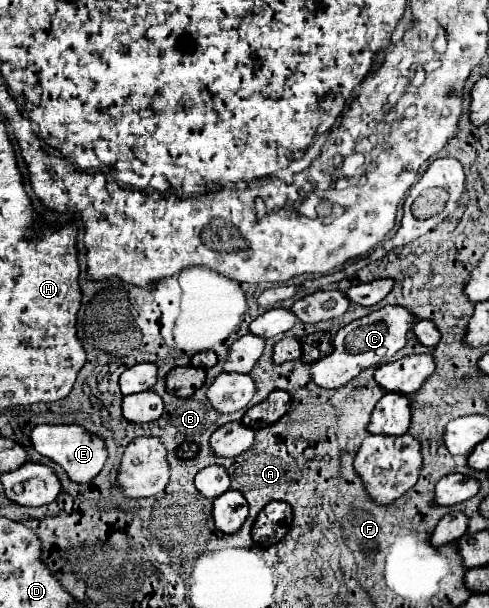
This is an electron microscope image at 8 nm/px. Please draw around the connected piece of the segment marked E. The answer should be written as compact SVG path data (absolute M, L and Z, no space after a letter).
M37 425L31 431L31 443L37 453L59 463L67 471L69 479L77 483L89 483L103 469L109 457L105 441L95 433L89 433L81 425Z

